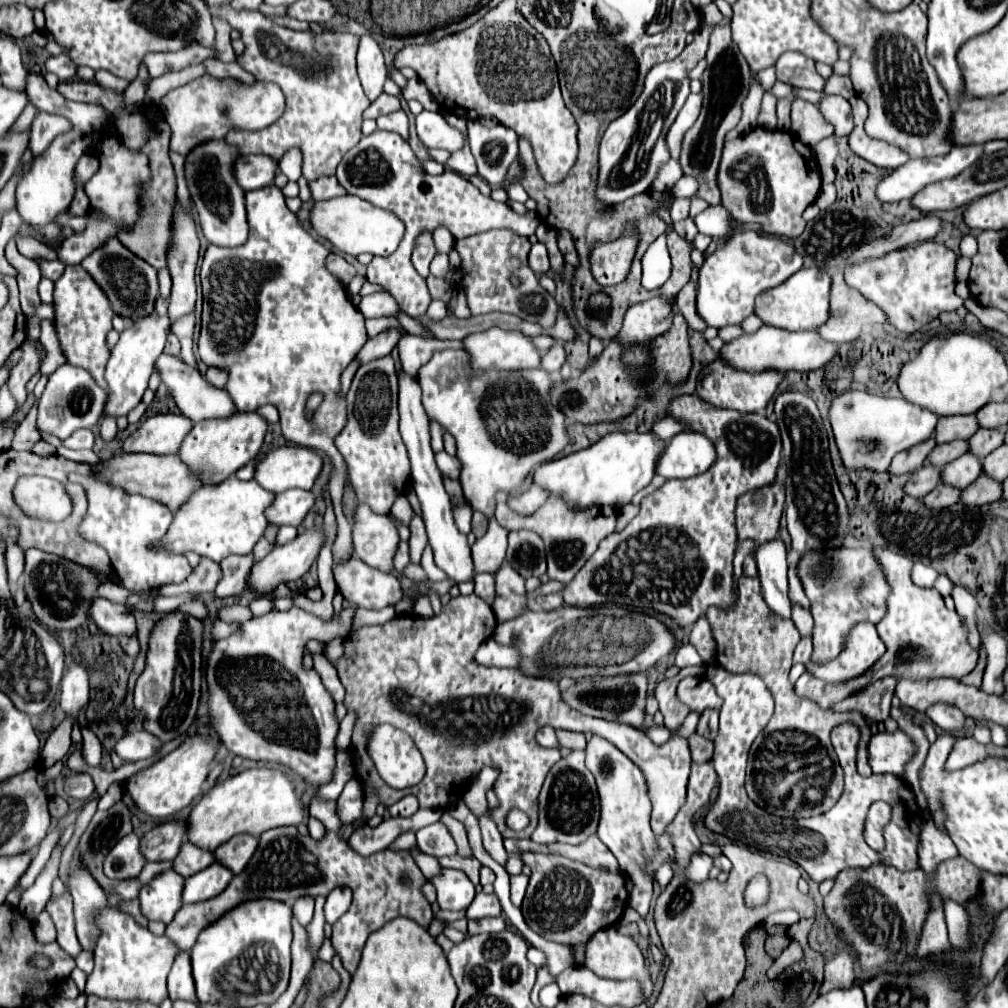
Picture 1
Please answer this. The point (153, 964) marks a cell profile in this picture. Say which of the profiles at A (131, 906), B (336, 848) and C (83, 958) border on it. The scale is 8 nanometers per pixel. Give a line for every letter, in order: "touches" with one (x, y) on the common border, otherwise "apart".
A: touches (132, 916)
B: touches (173, 941)
C: touches (93, 963)

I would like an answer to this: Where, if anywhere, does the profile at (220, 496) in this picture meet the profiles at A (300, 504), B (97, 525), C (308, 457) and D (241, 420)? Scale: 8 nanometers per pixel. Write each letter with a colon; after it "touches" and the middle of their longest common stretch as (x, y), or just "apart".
A: touches (267, 508)
B: touches (163, 537)
C: touches (264, 487)
D: touches (220, 481)

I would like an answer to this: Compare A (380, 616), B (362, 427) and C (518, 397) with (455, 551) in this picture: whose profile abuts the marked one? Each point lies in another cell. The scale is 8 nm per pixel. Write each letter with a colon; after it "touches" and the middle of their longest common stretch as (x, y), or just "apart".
A: apart
B: touches (399, 429)
C: touches (421, 398)

